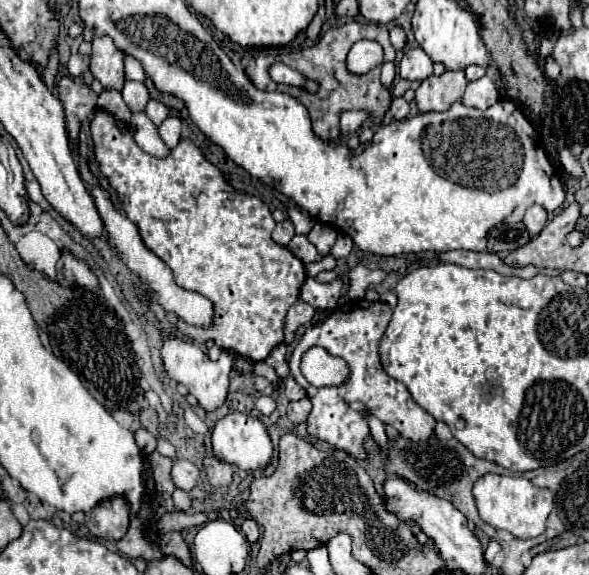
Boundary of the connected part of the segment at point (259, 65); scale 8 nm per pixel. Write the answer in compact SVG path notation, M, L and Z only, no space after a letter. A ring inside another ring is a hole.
M347 22L341 26L333 26L329 28L323 38L307 50L301 52L291 52L291 54L281 54L281 56L251 56L251 58L243 58L241 64L245 68L245 74L249 76L249 80L261 88L261 90L277 90L277 92L287 92L293 98L297 98L311 114L311 122L313 122L313 132L325 140L325 142L337 142L341 140L341 126L339 126L339 118L343 112L347 110L365 110L371 114L371 118L375 118L377 122L381 122L383 114L387 112L387 108L391 106L391 94L387 88L381 86L379 82L379 72L381 66L375 66L371 72L367 74L353 74L347 70L347 54L351 50L351 46L359 40L375 40L381 44L383 48L383 62L387 60L395 60L395 48L389 42L389 30L385 26L379 24L361 24L361 22ZM273 62L283 62L287 66L291 66L293 70L301 72L305 78L309 80L317 80L321 84L317 94L307 92L305 88L297 88L297 86L283 86L277 84L269 78L267 68Z

